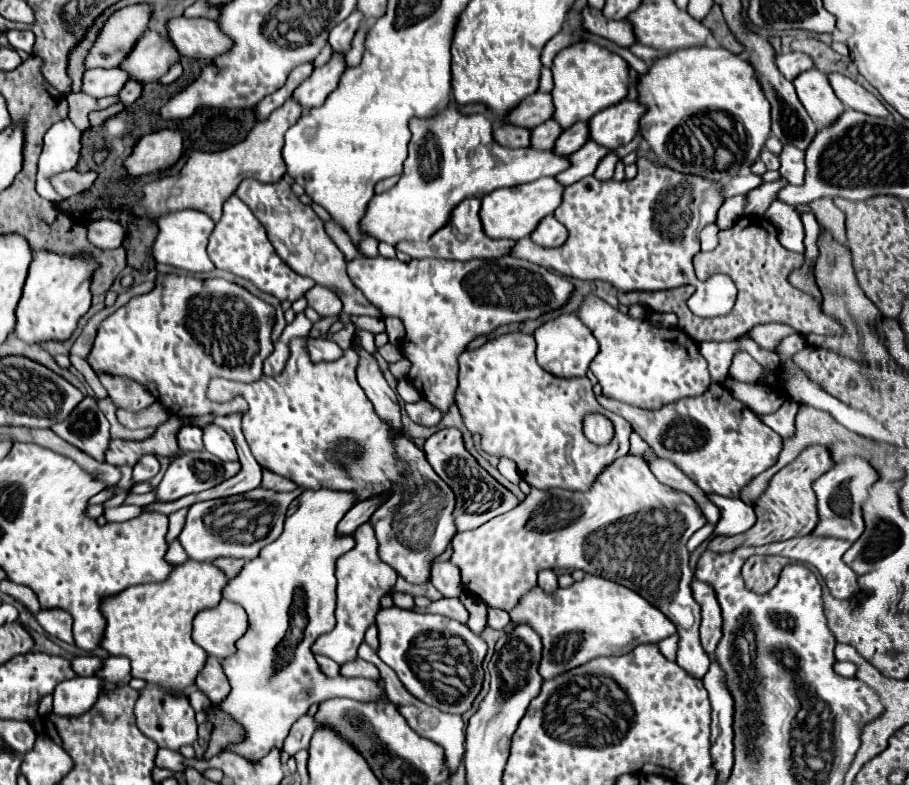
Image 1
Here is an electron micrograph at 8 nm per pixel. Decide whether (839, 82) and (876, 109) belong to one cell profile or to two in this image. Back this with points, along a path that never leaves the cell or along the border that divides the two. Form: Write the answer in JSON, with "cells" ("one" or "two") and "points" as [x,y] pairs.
{"cells":"one","points":[[875,109]]}

